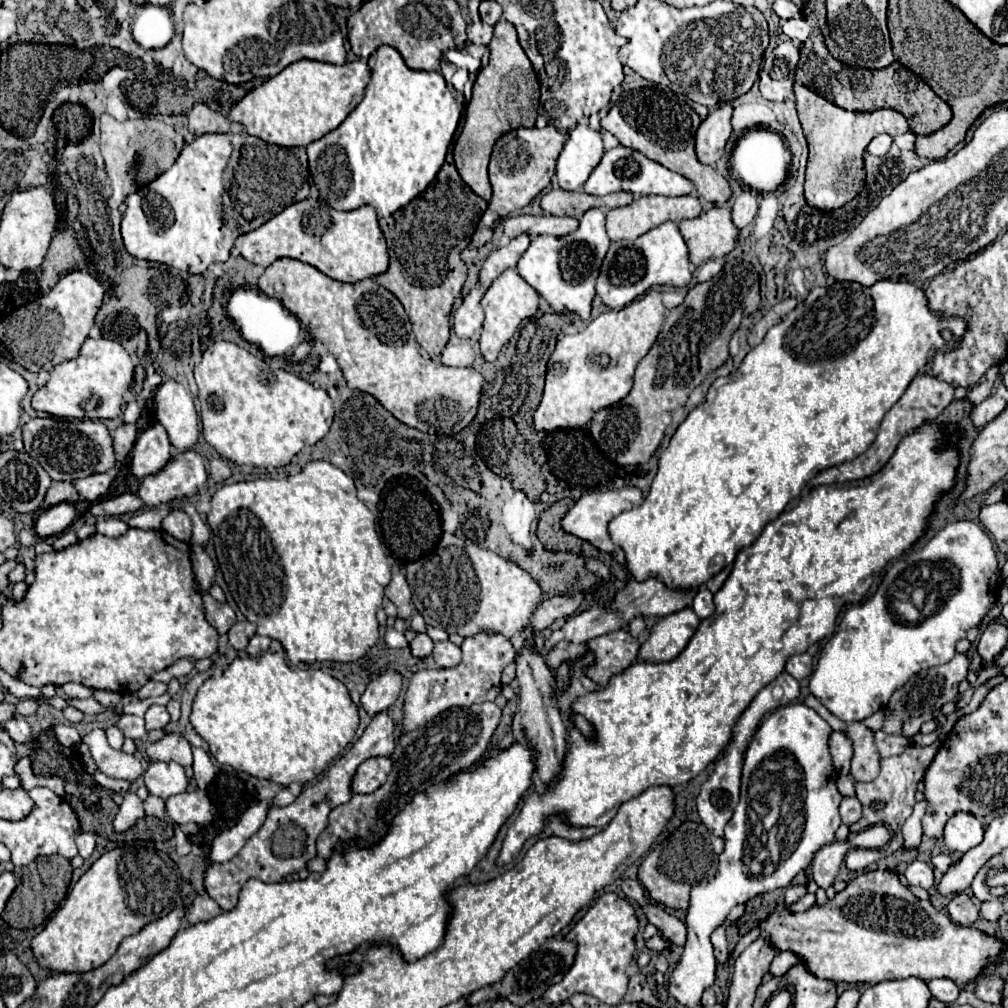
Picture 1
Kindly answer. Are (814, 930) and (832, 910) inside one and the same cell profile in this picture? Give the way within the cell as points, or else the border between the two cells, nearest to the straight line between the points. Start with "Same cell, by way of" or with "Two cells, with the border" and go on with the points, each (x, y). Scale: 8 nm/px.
Same cell, by way of (820, 918)

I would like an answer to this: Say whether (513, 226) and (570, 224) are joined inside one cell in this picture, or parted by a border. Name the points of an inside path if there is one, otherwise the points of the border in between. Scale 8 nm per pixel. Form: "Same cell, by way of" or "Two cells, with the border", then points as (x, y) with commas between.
Same cell, by way of (542, 222)

